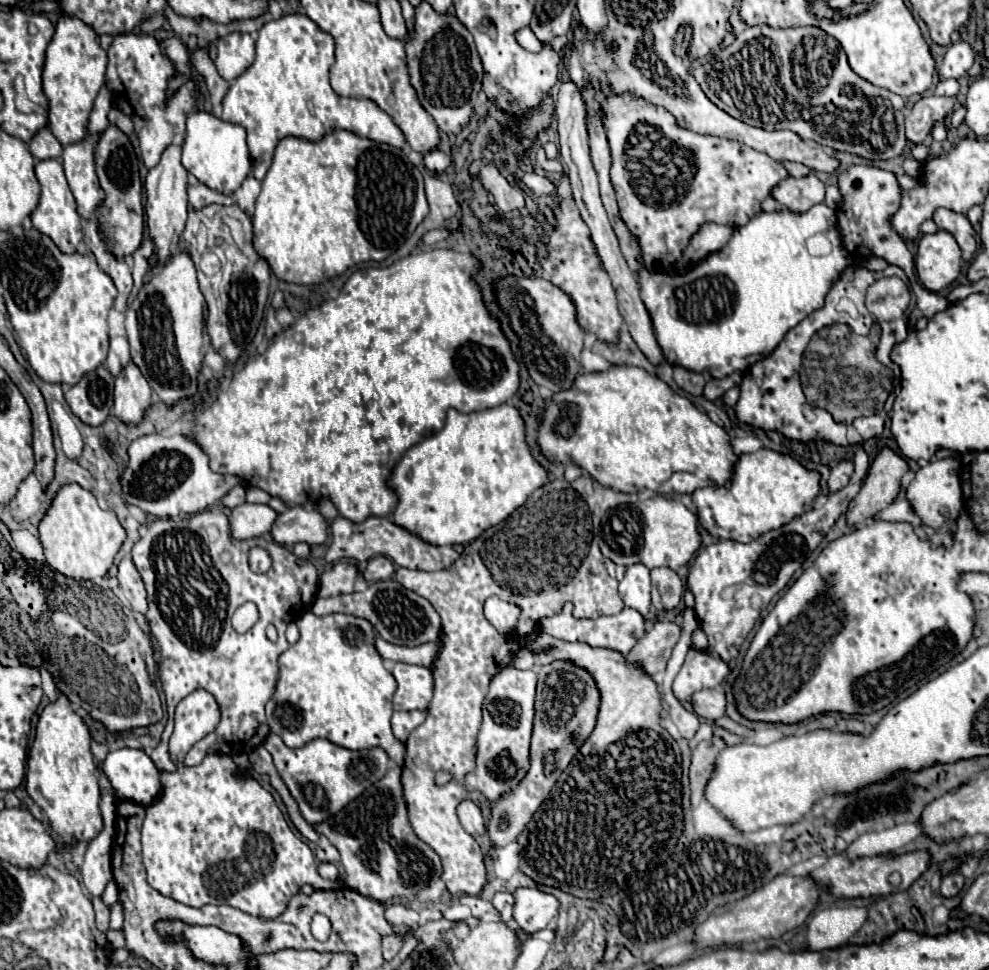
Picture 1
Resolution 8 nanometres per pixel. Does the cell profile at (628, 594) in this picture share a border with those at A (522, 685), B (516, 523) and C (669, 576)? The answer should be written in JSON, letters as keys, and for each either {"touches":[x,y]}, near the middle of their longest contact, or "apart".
{"A":"apart","B":{"touches":[618,588]},"C":{"touches":[650,589]}}

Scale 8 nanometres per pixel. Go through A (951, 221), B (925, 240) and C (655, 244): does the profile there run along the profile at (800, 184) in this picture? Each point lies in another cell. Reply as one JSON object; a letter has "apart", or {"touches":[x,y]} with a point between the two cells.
{"A":"apart","B":"apart","C":{"touches":[776,182]}}

